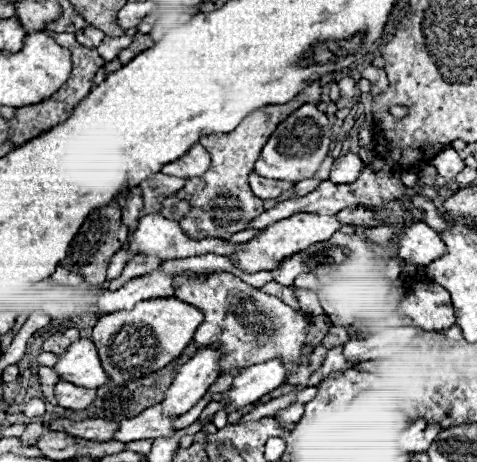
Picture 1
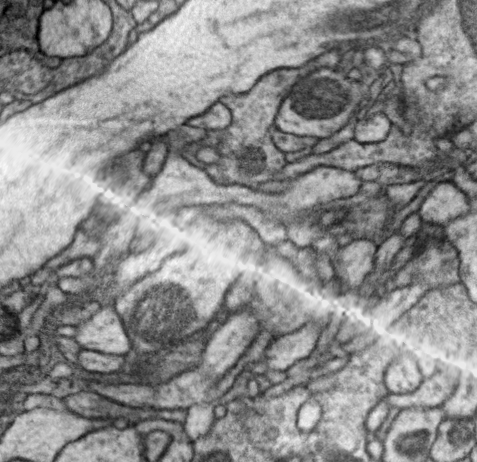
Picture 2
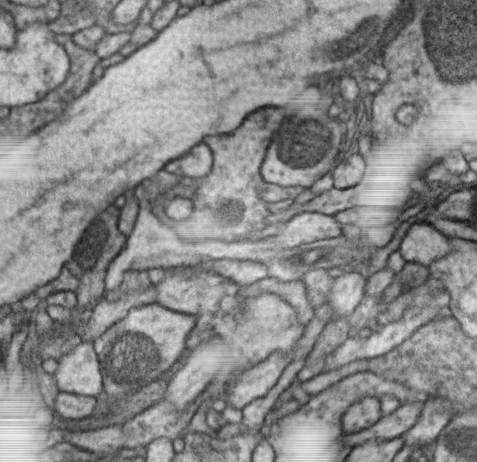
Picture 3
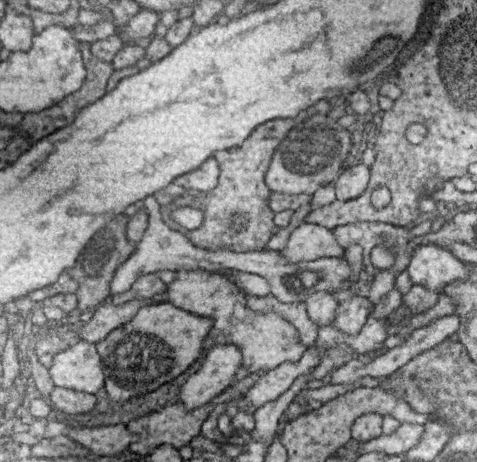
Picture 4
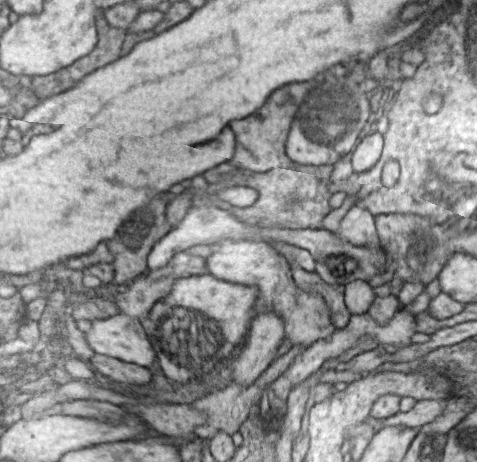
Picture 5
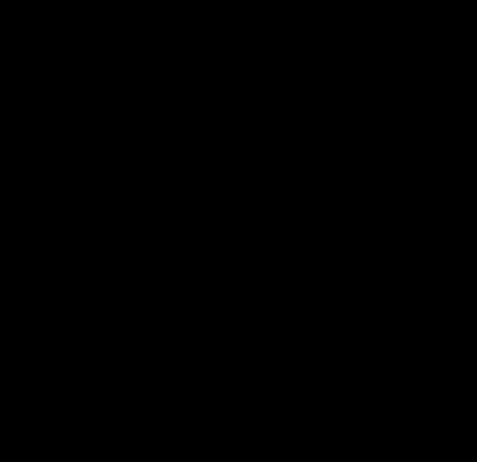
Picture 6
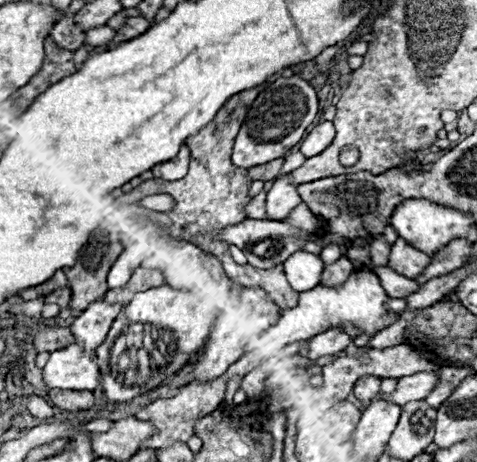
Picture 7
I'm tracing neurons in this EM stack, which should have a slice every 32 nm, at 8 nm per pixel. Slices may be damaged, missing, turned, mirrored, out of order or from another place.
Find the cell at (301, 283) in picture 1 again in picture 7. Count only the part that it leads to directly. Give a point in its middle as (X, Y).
(303, 271)

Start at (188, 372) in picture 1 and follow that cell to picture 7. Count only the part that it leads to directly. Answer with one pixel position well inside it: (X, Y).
(228, 342)

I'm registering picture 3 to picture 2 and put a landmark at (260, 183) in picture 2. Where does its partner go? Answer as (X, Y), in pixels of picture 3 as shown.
(236, 235)

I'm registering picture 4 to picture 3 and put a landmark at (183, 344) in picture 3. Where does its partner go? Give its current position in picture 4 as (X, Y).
(197, 348)

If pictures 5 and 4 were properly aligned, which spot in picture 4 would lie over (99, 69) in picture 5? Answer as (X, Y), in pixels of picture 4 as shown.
(88, 104)

